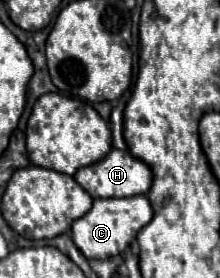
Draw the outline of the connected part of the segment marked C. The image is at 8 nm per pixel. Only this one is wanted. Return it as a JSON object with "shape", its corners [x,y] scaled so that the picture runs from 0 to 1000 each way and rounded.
{"shape":[[[609,701],[564,716],[427,716],[418,752],[327,802],[327,860],[391,932],[491,932],[555,910],[627,845],[627,831],[682,802],[700,759],[664,701]]]}

